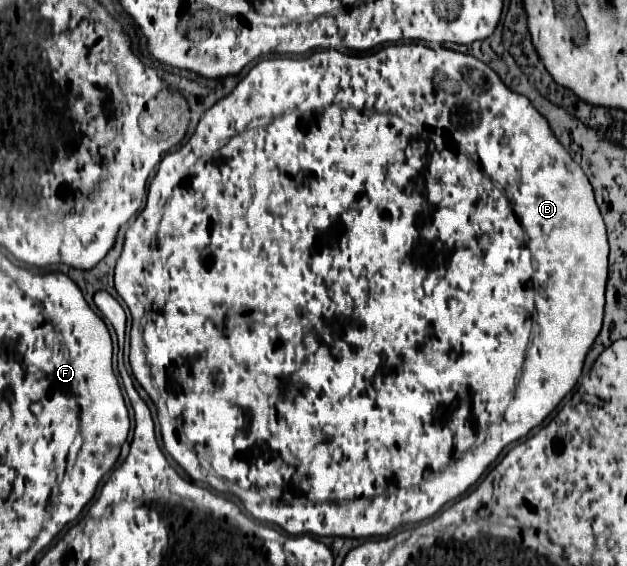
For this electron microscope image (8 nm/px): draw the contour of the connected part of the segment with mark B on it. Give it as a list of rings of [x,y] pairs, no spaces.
[[[396,44],[396,46],[384,46],[384,48],[380,48],[380,50],[376,50],[376,52],[370,52],[370,54],[344,54],[344,52],[338,52],[338,50],[320,50],[320,52],[312,52],[312,54],[310,54],[310,56],[304,56],[304,58],[270,58],[270,60],[262,60],[262,62],[258,62],[258,64],[256,64],[256,66],[254,66],[254,68],[252,68],[252,70],[250,70],[250,72],[248,72],[248,76],[246,76],[246,78],[242,78],[242,80],[240,80],[240,82],[238,82],[238,86],[236,86],[236,88],[234,88],[234,90],[232,90],[232,92],[230,92],[230,94],[228,94],[228,96],[226,96],[226,98],[222,98],[222,100],[218,100],[218,102],[216,102],[216,104],[214,104],[214,106],[212,106],[212,108],[210,108],[210,110],[206,110],[206,112],[204,112],[204,114],[202,114],[202,118],[200,118],[200,122],[198,122],[198,126],[196,126],[196,130],[194,130],[194,134],[192,134],[192,136],[190,136],[190,140],[188,140],[188,142],[186,142],[186,146],[180,146],[180,148],[178,148],[178,150],[174,150],[174,152],[170,152],[170,154],[166,154],[166,156],[164,156],[164,160],[162,160],[162,162],[160,162],[160,166],[158,166],[158,172],[156,172],[156,176],[154,176],[154,178],[152,178],[152,182],[150,182],[150,186],[148,186],[148,200],[146,200],[146,206],[144,206],[144,210],[142,210],[142,212],[140,212],[140,214],[138,214],[138,216],[136,216],[136,220],[134,220],[134,222],[132,222],[132,224],[130,224],[130,226],[128,226],[128,230],[126,230],[126,236],[124,236],[124,248],[122,248],[122,254],[120,254],[120,258],[118,258],[118,262],[116,262],[116,270],[114,270],[114,288],[116,288],[116,292],[118,292],[118,294],[120,294],[120,298],[122,298],[122,300],[124,300],[124,302],[126,302],[126,304],[128,304],[128,308],[130,308],[130,314],[132,314],[132,320],[134,320],[134,322],[132,322],[132,332],[130,332],[130,358],[132,358],[132,360],[130,360],[130,364],[132,364],[132,370],[134,370],[134,366],[140,366],[140,372],[136,372],[136,370],[134,370],[134,376],[136,376],[136,380],[138,380],[138,382],[140,382],[140,386],[142,386],[142,388],[144,388],[144,390],[146,390],[146,392],[148,392],[148,396],[150,396],[150,398],[152,398],[152,402],[154,402],[154,404],[156,404],[156,408],[158,408],[158,422],[160,422],[160,432],[162,432],[162,442],[164,442],[164,449],[165,449],[165,451],[166,451],[166,452],[168,452],[168,454],[170,454],[170,456],[172,456],[172,458],[174,458],[174,460],[176,460],[176,462],[178,462],[178,466],[180,466],[180,468],[182,468],[182,470],[184,470],[184,472],[186,472],[186,474],[188,474],[188,476],[190,476],[190,478],[192,478],[192,480],[194,480],[194,482],[202,482],[202,484],[206,484],[206,486],[210,486],[210,488],[214,488],[214,490],[218,490],[218,492],[222,492],[222,494],[226,494],[226,492],[230,492],[230,494],[234,494],[234,496],[238,496],[238,498],[240,498],[240,500],[242,500],[242,504],[244,504],[244,506],[246,506],[246,510],[248,510],[248,514],[252,514],[252,516],[254,516],[254,518],[256,518],[256,520],[260,520],[260,522],[268,522],[268,524],[276,524],[276,526],[280,526],[280,528],[282,528],[282,530],[286,530],[286,532],[288,532],[288,534],[294,534],[294,536],[298,536],[298,534],[314,534],[314,536],[344,536],[344,538],[370,538],[370,536],[388,536],[388,534],[390,534],[390,532],[392,532],[392,530],[396,530],[396,528],[398,528],[398,526],[404,526],[404,524],[416,524],[416,522],[422,522],[422,520],[426,520],[426,518],[430,518],[430,516],[434,516],[434,514],[436,514],[436,512],[438,512],[438,510],[440,510],[440,508],[442,508],[442,506],[444,506],[444,504],[448,504],[448,502],[452,502],[452,500],[456,500],[456,498],[458,498],[458,496],[462,496],[462,494],[464,494],[464,492],[466,492],[466,490],[468,490],[468,488],[470,488],[470,486],[472,486],[472,484],[476,484],[476,482],[478,482],[478,478],[480,478],[480,476],[482,476],[482,474],[484,474],[484,472],[486,472],[486,468],[488,468],[488,466],[490,466],[490,464],[492,464],[492,462],[494,462],[494,460],[496,460],[496,458],[498,458],[498,454],[500,454],[500,452],[502,452],[502,450],[504,450],[504,448],[506,448],[506,446],[508,446],[508,444],[512,444],[512,442],[516,442],[516,440],[520,440],[520,438],[524,438],[524,436],[526,436],[526,434],[528,434],[528,432],[530,432],[530,430],[532,430],[532,428],[536,428],[536,426],[538,426],[538,424],[542,424],[542,422],[544,422],[544,418],[546,418],[546,416],[548,416],[548,414],[550,414],[550,412],[552,412],[552,410],[554,410],[554,408],[556,408],[556,406],[558,406],[558,404],[560,404],[560,400],[562,400],[562,398],[564,398],[564,396],[566,396],[566,394],[568,394],[568,392],[570,392],[570,390],[572,390],[572,388],[574,388],[574,384],[576,384],[576,380],[578,380],[578,378],[580,378],[580,372],[582,372],[582,364],[584,364],[584,358],[586,358],[586,354],[588,354],[588,350],[590,350],[590,346],[592,346],[592,342],[594,342],[594,338],[596,338],[596,336],[598,336],[598,332],[600,332],[600,328],[602,328],[602,314],[604,314],[604,286],[606,286],[606,276],[608,276],[608,242],[606,242],[606,232],[604,232],[604,222],[602,222],[602,216],[600,216],[600,210],[598,210],[598,206],[596,206],[596,200],[594,200],[594,192],[592,192],[592,186],[590,186],[590,182],[588,182],[588,178],[586,178],[586,176],[584,176],[584,174],[582,174],[582,168],[580,168],[580,166],[578,166],[578,164],[576,164],[576,162],[574,162],[574,160],[572,160],[572,158],[570,158],[570,154],[568,154],[568,152],[566,152],[566,150],[564,150],[564,148],[562,148],[562,144],[560,144],[560,142],[558,142],[558,140],[556,140],[556,138],[554,138],[554,134],[552,134],[552,130],[550,130],[550,126],[548,126],[548,122],[546,122],[546,120],[544,120],[544,118],[542,118],[542,116],[540,116],[540,114],[538,114],[538,112],[536,112],[536,108],[534,108],[534,106],[532,106],[532,104],[530,104],[530,100],[528,100],[528,98],[526,98],[526,96],[520,96],[520,94],[516,94],[516,92],[512,92],[512,90],[508,90],[508,88],[506,88],[506,86],[504,86],[504,82],[502,82],[502,80],[500,80],[500,78],[498,78],[498,76],[496,76],[496,72],[494,72],[494,70],[492,70],[492,68],[490,68],[490,66],[486,66],[486,64],[484,64],[484,62],[480,62],[480,60],[476,60],[476,58],[474,58],[474,56],[468,56],[468,54],[460,54],[460,52],[452,52],[452,50],[446,50],[446,48],[438,48],[438,50],[434,50],[434,48],[428,48],[428,46],[422,46],[422,44]]]

